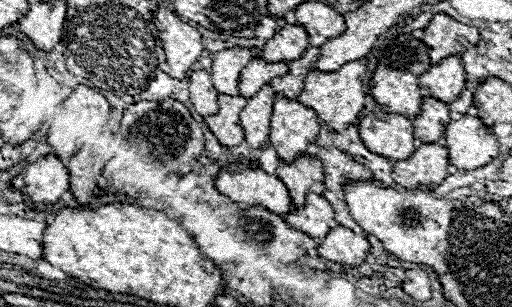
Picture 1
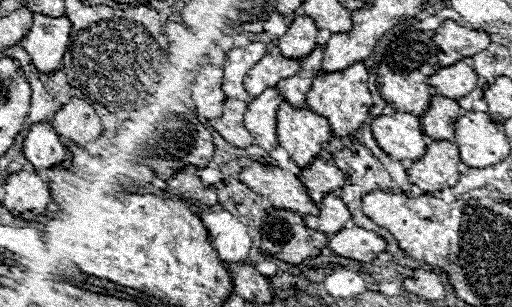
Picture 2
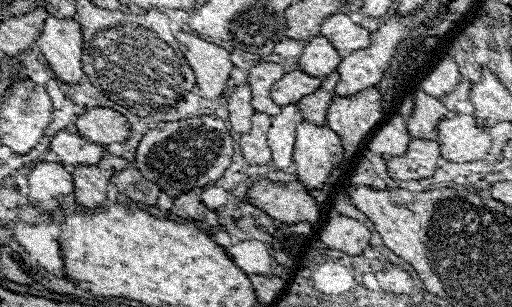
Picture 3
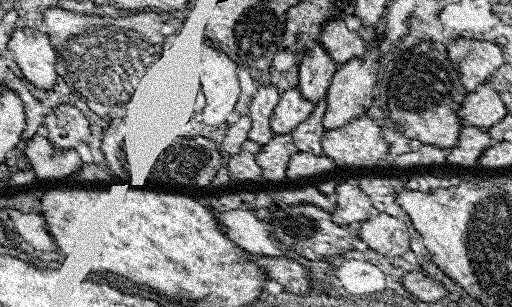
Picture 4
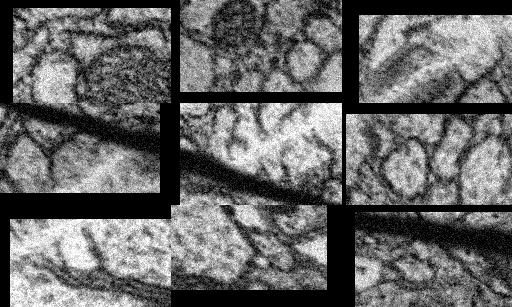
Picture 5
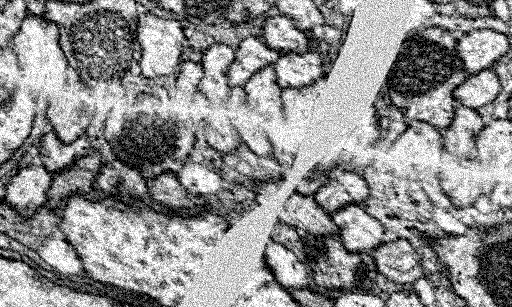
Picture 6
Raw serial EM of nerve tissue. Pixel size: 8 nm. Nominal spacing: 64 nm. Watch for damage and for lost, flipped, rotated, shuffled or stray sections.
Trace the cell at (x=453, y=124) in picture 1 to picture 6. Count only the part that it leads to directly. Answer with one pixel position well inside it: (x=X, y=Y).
(x=503, y=145)

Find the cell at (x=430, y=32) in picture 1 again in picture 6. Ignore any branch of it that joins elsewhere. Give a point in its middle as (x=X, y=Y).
(x=482, y=49)

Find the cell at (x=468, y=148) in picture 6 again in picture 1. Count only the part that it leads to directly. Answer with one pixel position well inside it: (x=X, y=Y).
(x=430, y=126)

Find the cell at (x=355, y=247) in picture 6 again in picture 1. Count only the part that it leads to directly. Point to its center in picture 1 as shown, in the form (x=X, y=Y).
(x=316, y=220)

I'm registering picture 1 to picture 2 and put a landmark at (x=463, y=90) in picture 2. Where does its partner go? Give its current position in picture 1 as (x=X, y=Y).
(x=457, y=91)

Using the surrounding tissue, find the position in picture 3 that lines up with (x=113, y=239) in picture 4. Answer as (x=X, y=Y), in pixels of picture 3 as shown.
(x=124, y=266)

